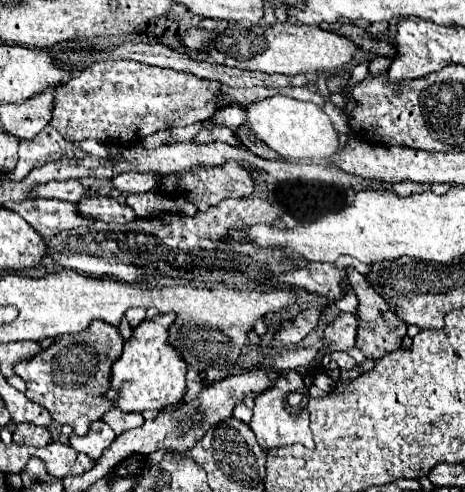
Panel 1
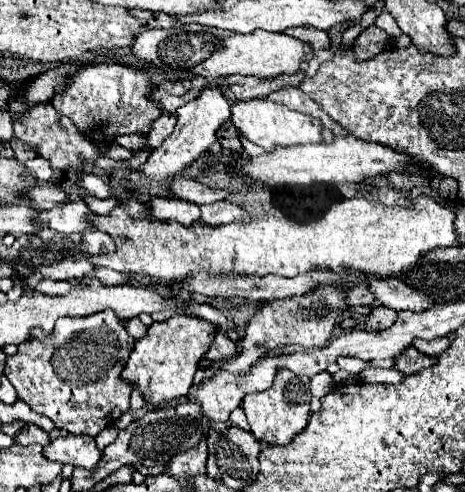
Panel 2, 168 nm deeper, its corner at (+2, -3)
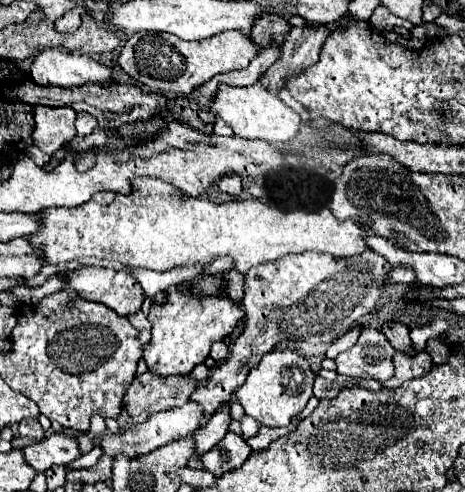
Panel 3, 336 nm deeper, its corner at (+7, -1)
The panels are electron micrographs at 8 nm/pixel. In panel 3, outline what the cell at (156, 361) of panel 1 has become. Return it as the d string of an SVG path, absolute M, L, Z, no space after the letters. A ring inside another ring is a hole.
M169 286L163 304L153 304L149 310L149 322L153 326L151 342L145 346L143 358L159 376L169 374L189 374L197 364L201 364L211 350L213 342L221 342L231 336L237 324L245 318L241 304L235 304L225 294L217 296L195 296L189 286ZM187 288L187 290L181 290Z

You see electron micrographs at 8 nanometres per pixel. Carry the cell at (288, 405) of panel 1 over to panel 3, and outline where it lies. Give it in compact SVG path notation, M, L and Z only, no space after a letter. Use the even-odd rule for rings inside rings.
M273 350L261 358L261 362L249 370L245 384L235 392L235 398L245 408L245 414L261 422L263 426L289 426L291 418L299 414L307 400L313 396L315 374L307 358L295 350Z

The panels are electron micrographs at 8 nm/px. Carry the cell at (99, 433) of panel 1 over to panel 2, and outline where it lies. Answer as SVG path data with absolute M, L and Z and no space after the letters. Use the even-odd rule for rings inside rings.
M58 436L44 448L44 456L48 460L56 460L62 464L82 466L86 470L94 468L102 458L102 450L94 444L92 436Z

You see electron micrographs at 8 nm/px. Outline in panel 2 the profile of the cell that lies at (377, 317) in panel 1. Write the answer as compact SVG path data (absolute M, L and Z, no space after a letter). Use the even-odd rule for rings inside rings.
M376 306L370 310L370 314L366 316L366 330L370 332L380 332L386 330L394 324L396 320L396 312L386 308L386 306Z

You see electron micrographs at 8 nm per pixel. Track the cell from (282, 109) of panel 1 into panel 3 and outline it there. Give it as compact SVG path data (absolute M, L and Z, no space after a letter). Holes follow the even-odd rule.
M257 82L249 88L237 88L237 86L221 84L213 96L211 110L215 116L225 120L233 128L235 136L241 136L241 138L267 140L273 144L281 144L281 142L291 140L301 128L299 114L293 112L289 106L285 106L275 94L265 90L261 82Z

